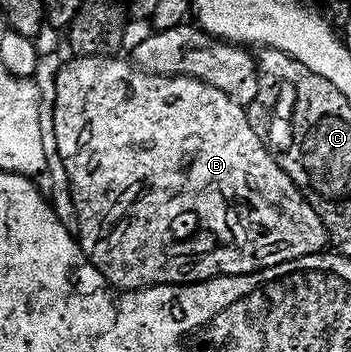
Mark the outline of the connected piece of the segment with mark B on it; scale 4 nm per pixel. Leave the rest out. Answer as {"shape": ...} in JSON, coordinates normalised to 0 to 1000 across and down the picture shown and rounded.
{"shape":[[[319,162],[313,168],[228,168],[205,165],[182,176],[160,224],[162,287],[160,287],[160,378],[162,423],[168,426],[174,457],[182,460],[194,486],[194,520],[202,528],[208,571],[217,577],[219,616],[228,619],[228,656],[219,670],[225,699],[234,702],[245,744],[265,750],[279,770],[302,787],[313,813],[342,830],[402,827],[413,815],[473,815],[479,810],[530,810],[536,804],[587,804],[593,793],[621,793],[650,781],[715,781],[726,770],[752,770],[789,753],[812,753],[823,741],[846,741],[858,730],[880,730],[929,716],[937,702],[937,670],[915,616],[880,585],[863,551],[835,526],[835,514],[789,469],[781,438],[764,429],[752,395],[738,389],[712,361],[704,315],[684,293],[670,293],[641,264],[624,253],[607,253],[593,236],[575,236],[558,224],[530,224],[527,219],[470,219],[467,213],[425,213],[416,202],[399,202],[382,176],[350,162]]]}

